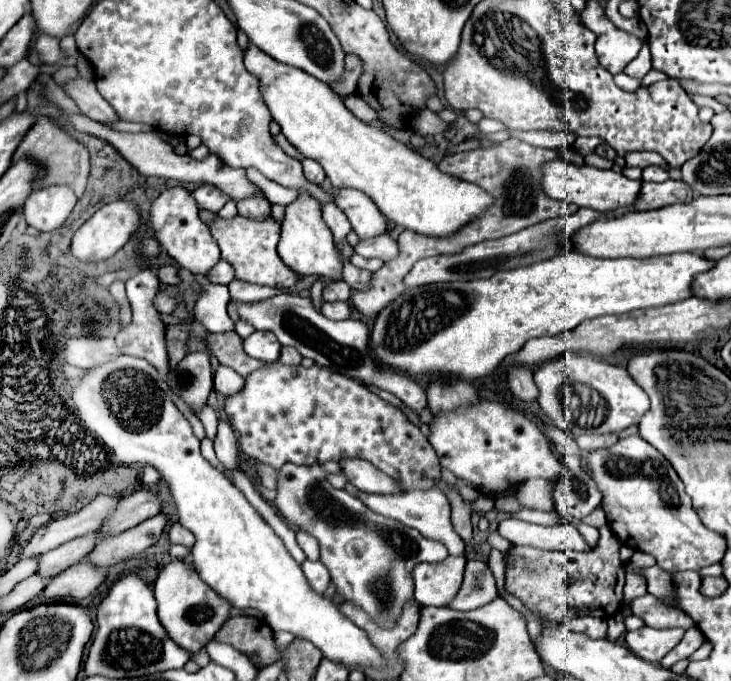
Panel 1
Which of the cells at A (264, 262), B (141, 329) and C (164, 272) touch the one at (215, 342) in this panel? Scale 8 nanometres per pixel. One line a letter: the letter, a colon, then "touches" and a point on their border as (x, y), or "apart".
A: apart
B: apart
C: apart

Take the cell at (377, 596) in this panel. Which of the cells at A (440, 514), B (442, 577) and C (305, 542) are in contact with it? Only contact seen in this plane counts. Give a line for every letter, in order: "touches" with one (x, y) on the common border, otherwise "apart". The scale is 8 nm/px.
A: touches (403, 524)
B: touches (417, 565)
C: touches (313, 538)

